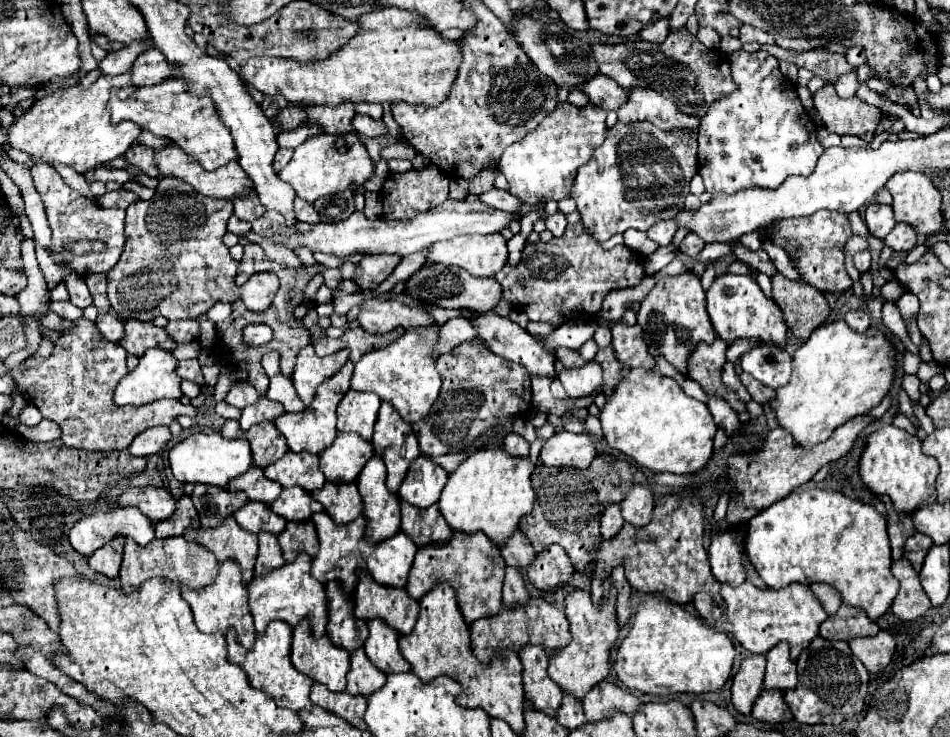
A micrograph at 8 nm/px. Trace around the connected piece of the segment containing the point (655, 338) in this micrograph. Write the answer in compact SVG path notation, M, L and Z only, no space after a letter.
M692 273L666 277L656 283L656 287L642 301L636 323L644 329L644 341L648 345L650 355L662 355L684 377L688 373L688 359L692 351L700 343L712 343L716 339L706 311L706 293L700 285L700 279Z

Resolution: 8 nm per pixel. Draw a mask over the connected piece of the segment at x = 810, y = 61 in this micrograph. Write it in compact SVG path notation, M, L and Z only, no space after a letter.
M764 45L764 49L774 55L778 61L794 63L796 67L804 67L824 79L826 83L836 83L844 73L852 73L854 67L848 65L846 57L840 53L830 53L828 49L814 51L786 51L778 45Z

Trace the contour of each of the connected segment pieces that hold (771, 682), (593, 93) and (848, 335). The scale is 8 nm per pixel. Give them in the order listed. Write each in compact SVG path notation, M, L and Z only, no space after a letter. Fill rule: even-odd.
M780 643L778 647L772 647L766 653L766 677L764 677L764 689L778 689L788 691L798 685L796 675L796 663L790 663L788 657L790 647Z
M596 75L594 79L590 79L590 83L584 83L578 89L588 93L590 103L594 103L596 107L602 107L604 111L620 109L628 101L628 95L630 95L626 89L618 87L614 79L604 77L604 75Z
M832 321L826 325L820 325L812 331L812 335L808 337L808 341L794 353L794 371L792 371L792 379L786 387L776 389L776 399L770 403L778 425L786 431L792 433L794 441L804 447L810 449L816 443L826 441L832 431L840 425L844 425L846 421L850 421L856 415L864 415L868 413L872 407L876 407L886 393L892 387L894 381L894 371L896 371L896 351L892 347L892 343L888 341L886 333L880 329L866 329L864 333L852 331L846 321Z

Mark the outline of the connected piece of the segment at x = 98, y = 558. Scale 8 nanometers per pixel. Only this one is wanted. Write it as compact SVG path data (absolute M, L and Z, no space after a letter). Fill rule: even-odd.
M114 539L114 543L108 543L106 547L100 547L96 551L88 559L88 565L106 577L118 577L118 569L122 563L122 551L124 551L124 539Z

